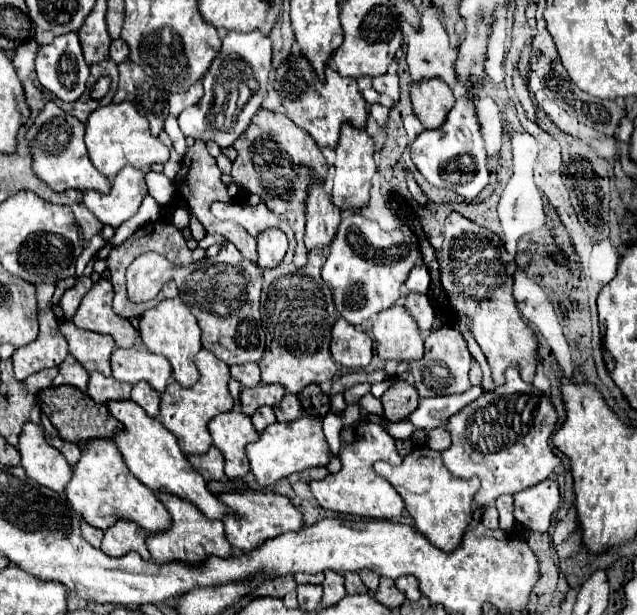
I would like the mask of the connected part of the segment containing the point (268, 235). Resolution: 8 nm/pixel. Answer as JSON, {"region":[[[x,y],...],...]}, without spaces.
{"region":[[[268,228],[258,234],[258,266],[272,268],[276,266],[288,250],[288,238],[278,228]]]}

